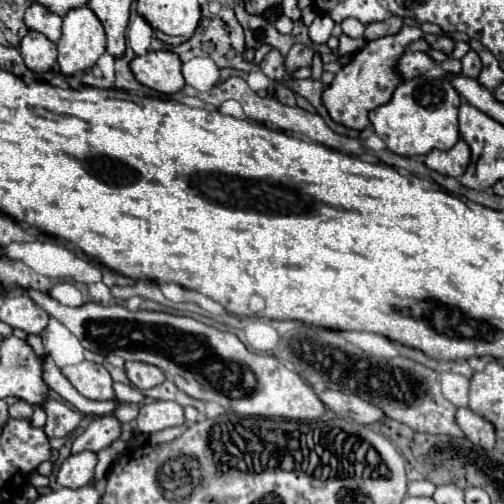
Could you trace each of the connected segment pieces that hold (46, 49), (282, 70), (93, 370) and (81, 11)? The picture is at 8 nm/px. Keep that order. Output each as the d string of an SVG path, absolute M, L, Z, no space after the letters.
M38 31L26 33L20 43L20 53L24 57L26 67L36 73L44 73L56 63L56 43L52 43Z
M272 49L264 61L260 63L260 69L266 77L270 77L272 81L282 81L286 77L286 67L284 67L284 57L280 55L280 51Z
M82 361L78 365L64 367L62 373L78 389L78 393L82 393L84 397L88 397L92 401L110 401L110 399L116 399L112 375L100 363Z
M76 7L70 9L64 17L62 25L62 39L58 41L58 65L62 75L74 75L82 73L84 69L90 69L96 65L98 57L106 51L106 33L100 23L100 19L94 15L90 7Z

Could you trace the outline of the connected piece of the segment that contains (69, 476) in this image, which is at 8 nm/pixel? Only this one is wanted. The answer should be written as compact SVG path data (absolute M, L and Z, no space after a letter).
M82 451L82 453L76 453L76 455L68 455L58 469L56 483L62 485L62 487L70 487L70 489L84 487L92 481L96 463L98 463L98 457L92 451Z

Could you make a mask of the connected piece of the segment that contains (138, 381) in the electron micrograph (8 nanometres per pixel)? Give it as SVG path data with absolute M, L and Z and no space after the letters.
M128 361L128 363L124 363L124 369L126 369L130 383L138 389L156 387L166 379L162 369L158 369L156 365L150 365L150 363L142 363L142 361Z

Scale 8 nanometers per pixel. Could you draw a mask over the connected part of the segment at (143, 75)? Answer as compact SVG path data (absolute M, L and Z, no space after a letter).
M148 51L130 61L130 71L134 77L160 93L176 93L184 87L184 77L180 71L182 63L172 51Z

